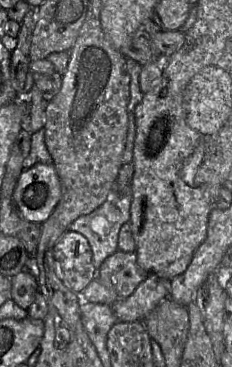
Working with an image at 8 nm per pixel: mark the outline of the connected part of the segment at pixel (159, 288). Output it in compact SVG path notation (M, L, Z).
M148 274L129 297L111 305L117 320L129 323L143 321L160 301L168 298L170 282L155 274Z

